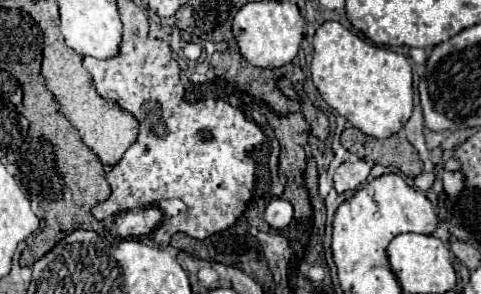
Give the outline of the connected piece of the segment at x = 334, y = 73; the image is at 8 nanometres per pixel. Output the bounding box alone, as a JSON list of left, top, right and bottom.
[311,21,413,139]

